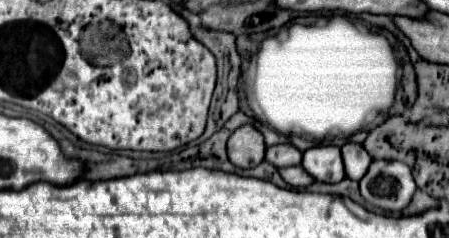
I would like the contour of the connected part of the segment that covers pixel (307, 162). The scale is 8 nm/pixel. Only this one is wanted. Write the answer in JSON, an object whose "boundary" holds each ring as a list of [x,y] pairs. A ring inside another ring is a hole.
{"boundary":[[[313,146],[303,154],[301,164],[317,182],[341,182],[345,178],[341,150],[337,146]]]}

